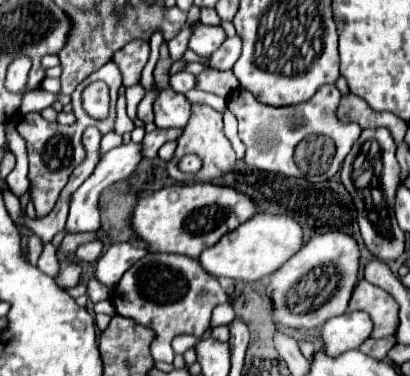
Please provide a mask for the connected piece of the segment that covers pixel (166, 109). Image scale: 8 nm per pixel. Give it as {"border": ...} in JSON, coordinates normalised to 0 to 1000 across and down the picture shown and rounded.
{"border":[[[417,231],[383,247],[383,263],[373,269],[373,301],[378,301],[378,332],[402,338],[451,338],[466,306],[466,269],[456,269],[451,253],[427,247]]]}

